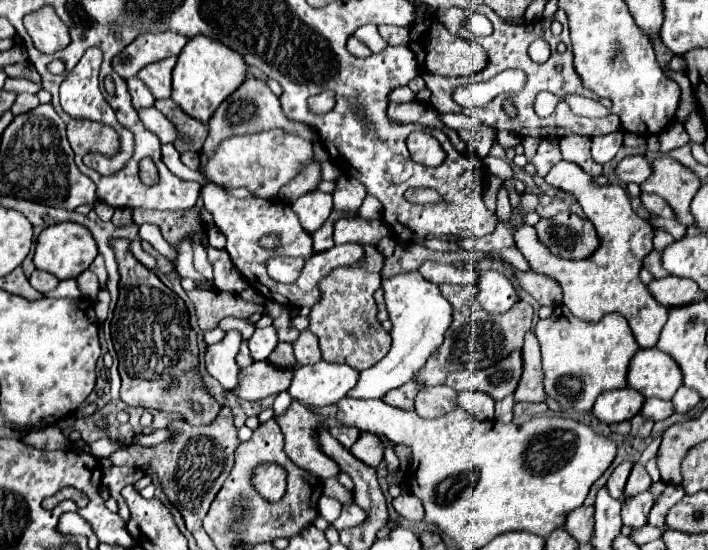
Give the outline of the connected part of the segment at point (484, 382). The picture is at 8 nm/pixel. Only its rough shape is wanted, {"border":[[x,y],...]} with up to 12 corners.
{"border":[[522,350],[490,368],[454,372],[456,392],[480,390],[502,400],[522,376]]}

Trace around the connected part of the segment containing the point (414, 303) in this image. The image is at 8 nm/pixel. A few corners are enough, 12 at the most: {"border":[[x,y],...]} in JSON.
{"border":[[420,272],[382,282],[392,348],[350,398],[382,398],[436,352],[452,306]]}

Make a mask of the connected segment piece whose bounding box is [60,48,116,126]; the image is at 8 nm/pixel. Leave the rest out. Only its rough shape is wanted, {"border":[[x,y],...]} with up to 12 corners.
{"border":[[88,48],[60,84],[72,118],[116,120],[100,92],[100,48]]}

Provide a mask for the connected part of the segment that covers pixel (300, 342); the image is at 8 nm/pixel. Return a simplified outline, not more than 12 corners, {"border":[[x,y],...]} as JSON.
{"border":[[306,330],[294,342],[298,364],[322,360],[318,338]]}

